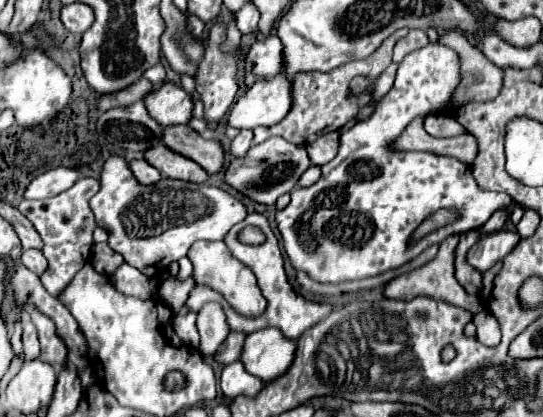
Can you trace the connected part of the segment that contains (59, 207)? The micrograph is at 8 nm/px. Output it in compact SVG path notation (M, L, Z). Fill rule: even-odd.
M78 178L76 184L70 190L60 192L54 198L22 200L20 206L18 206L18 210L34 224L36 232L40 234L40 238L44 242L42 252L44 252L44 256L48 260L48 268L40 276L40 282L52 296L58 296L58 292L62 292L62 288L66 288L66 284L70 284L74 274L90 258L92 232L96 228L96 222L94 222L94 214L92 214L92 210L88 206L88 200L98 192L98 188L100 188L98 180Z

